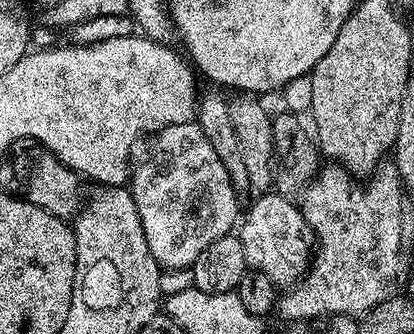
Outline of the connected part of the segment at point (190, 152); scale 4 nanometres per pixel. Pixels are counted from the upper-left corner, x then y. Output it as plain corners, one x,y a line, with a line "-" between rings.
193,121
161,129
152,134
150,141
153,142
150,143
145,158
138,165
136,162
131,169
131,192
135,207
139,207
143,235
147,235
147,247
151,247
151,255
155,255
162,270
188,270
211,243
229,235
238,224
239,193
227,175
227,167
223,167
223,159
215,155
215,147
211,147
207,135
203,135
203,131

